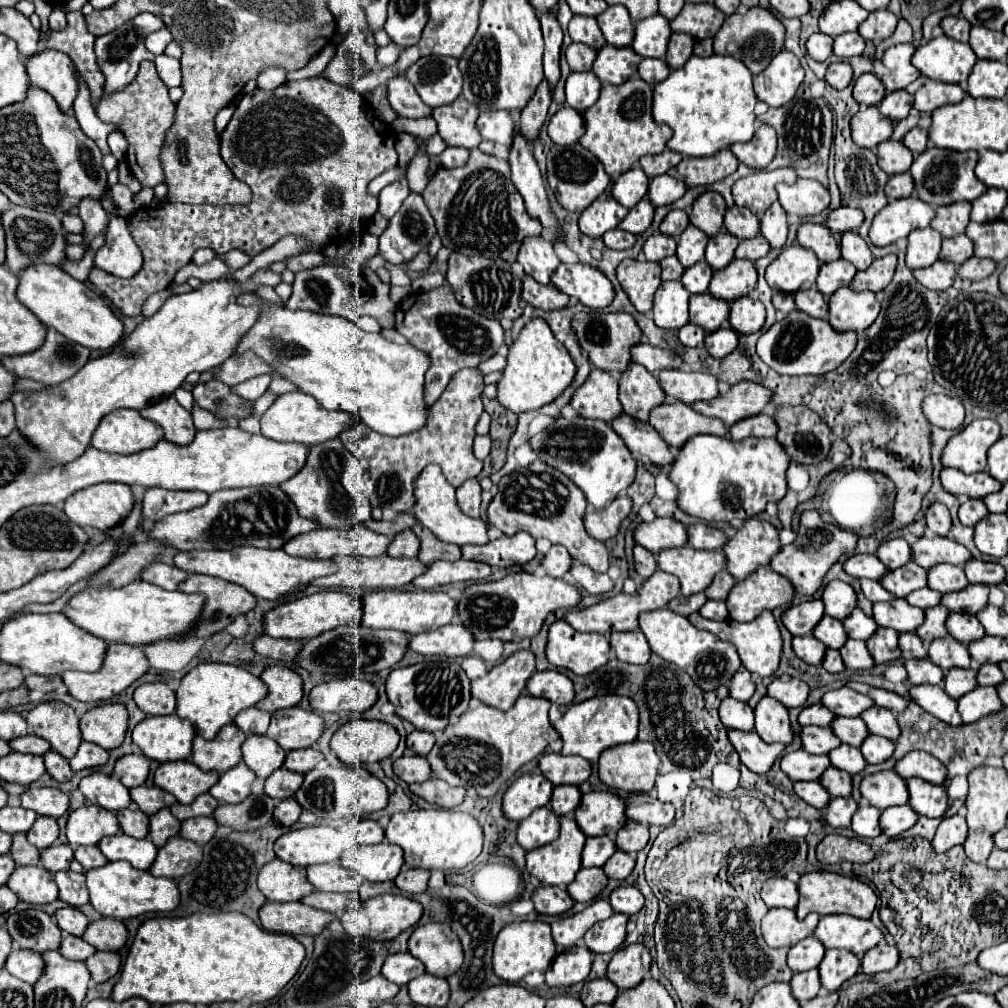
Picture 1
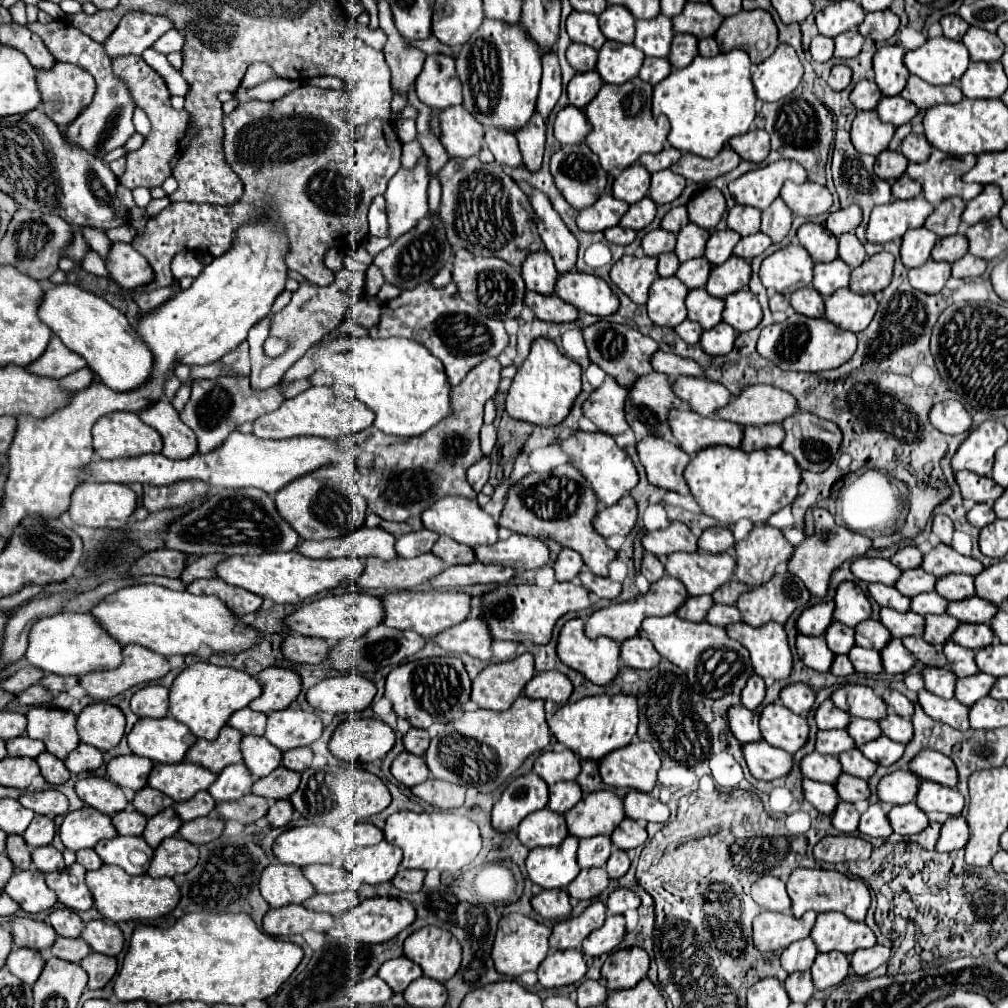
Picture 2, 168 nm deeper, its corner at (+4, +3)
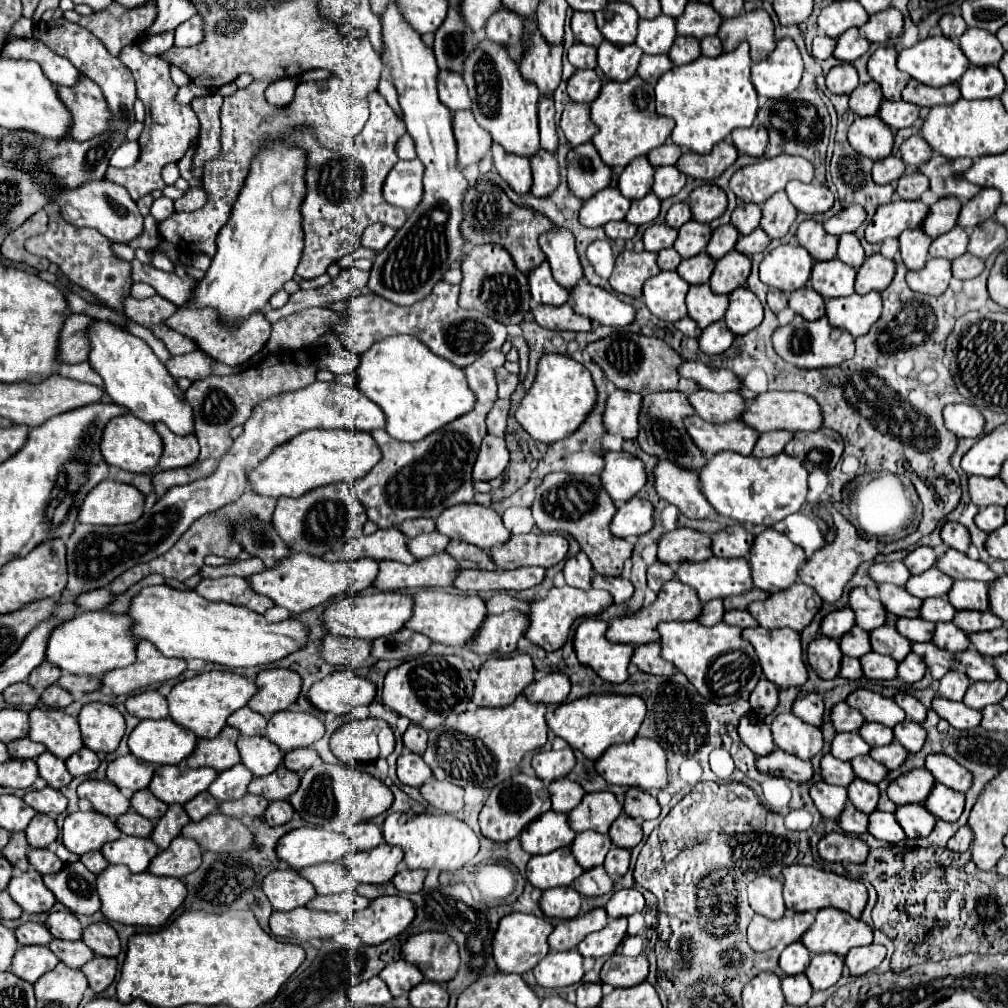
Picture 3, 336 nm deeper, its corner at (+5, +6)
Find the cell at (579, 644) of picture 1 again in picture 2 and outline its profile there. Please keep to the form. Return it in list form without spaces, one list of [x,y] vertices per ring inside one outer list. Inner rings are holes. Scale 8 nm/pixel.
[[[573,618],[573,620],[565,622],[565,626],[561,628],[561,634],[559,634],[557,652],[559,652],[559,658],[561,658],[563,664],[567,664],[569,668],[581,672],[593,684],[609,684],[619,674],[621,646],[617,642],[609,640],[609,638],[589,640],[585,636],[585,622],[583,622],[583,618]]]

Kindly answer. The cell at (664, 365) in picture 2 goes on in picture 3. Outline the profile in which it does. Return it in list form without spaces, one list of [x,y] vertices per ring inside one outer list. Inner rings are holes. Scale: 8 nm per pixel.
[[[684,361],[678,369],[678,373],[686,379],[692,379],[698,383],[698,387],[702,389],[710,389],[716,393],[724,393],[724,391],[738,391],[740,387],[740,379],[728,371],[728,369],[716,369],[704,363],[696,363],[696,361]]]

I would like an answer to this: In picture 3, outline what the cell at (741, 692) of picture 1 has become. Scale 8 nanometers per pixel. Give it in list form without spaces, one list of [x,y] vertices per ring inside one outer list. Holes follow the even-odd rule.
[[[762,677],[758,681],[758,685],[756,685],[756,689],[750,693],[750,705],[752,705],[752,709],[756,713],[768,715],[768,713],[774,711],[776,703],[778,703],[778,689],[776,689],[776,685]]]

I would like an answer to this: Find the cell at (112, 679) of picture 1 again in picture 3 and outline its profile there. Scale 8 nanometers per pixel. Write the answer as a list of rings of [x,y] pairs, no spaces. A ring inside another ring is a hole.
[[[138,641],[136,661],[120,671],[108,671],[102,679],[102,691],[110,695],[126,695],[142,687],[174,679],[184,669],[186,663],[182,659],[164,657],[152,643]]]

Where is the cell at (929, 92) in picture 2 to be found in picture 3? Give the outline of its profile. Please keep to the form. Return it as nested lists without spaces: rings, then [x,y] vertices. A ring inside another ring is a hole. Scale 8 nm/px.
[[[910,79],[910,83],[902,91],[902,99],[920,107],[934,107],[934,105],[950,105],[960,99],[960,89],[956,83],[944,87],[930,87],[920,81]]]

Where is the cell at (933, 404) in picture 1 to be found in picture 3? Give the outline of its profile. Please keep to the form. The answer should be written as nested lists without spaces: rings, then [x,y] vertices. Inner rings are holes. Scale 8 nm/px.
[[[952,403],[944,407],[942,415],[946,429],[958,437],[980,437],[984,433],[984,417],[972,405]]]

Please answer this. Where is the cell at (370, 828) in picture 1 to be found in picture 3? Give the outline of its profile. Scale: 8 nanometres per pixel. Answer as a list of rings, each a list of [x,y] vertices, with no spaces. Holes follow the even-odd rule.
[[[358,823],[358,825],[348,825],[346,827],[346,835],[350,837],[350,841],[356,845],[358,851],[368,851],[374,849],[376,845],[380,845],[382,839],[382,829],[374,823]]]

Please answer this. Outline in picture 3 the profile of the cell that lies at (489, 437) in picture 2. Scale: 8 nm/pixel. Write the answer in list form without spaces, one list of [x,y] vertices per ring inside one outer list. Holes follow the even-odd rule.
[[[498,399],[492,407],[492,411],[486,417],[486,427],[488,427],[488,435],[494,437],[502,437],[506,431],[506,415],[510,409],[510,399]]]

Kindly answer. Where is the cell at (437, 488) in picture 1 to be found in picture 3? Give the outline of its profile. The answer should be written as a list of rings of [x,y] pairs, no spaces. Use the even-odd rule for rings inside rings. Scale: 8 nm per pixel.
[[[460,503],[444,509],[436,519],[436,531],[482,549],[504,543],[510,537],[500,515],[478,503]]]

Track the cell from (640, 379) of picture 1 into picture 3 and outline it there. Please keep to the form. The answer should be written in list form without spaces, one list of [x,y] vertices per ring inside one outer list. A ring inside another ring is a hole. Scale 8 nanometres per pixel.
[[[656,391],[650,395],[644,395],[642,407],[640,407],[640,433],[636,437],[642,451],[654,457],[672,459],[682,467],[688,467],[692,471],[700,471],[700,467],[706,463],[700,449],[692,443],[692,439],[686,435],[686,429],[682,425],[682,419],[692,415],[694,407],[690,405],[688,397],[680,391]]]

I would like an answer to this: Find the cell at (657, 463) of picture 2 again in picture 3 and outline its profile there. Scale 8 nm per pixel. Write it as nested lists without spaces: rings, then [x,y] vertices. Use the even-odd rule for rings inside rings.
[[[660,459],[654,465],[654,489],[664,501],[676,505],[690,519],[706,519],[714,513],[712,505],[700,495],[698,475],[670,459]]]

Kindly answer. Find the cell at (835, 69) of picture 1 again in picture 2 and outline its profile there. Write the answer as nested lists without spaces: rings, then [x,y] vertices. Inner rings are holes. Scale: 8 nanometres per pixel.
[[[837,64],[831,68],[831,74],[829,74],[829,86],[837,92],[845,90],[849,84],[851,84],[851,68],[845,66],[845,64]]]

